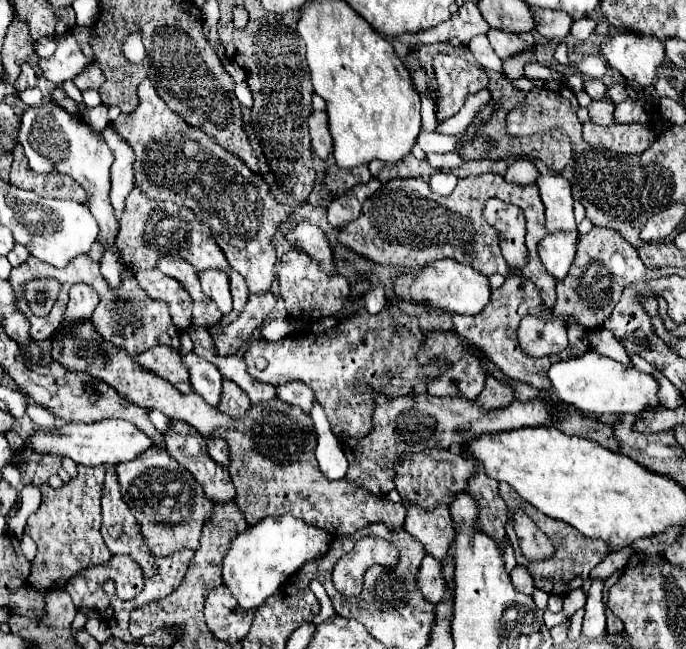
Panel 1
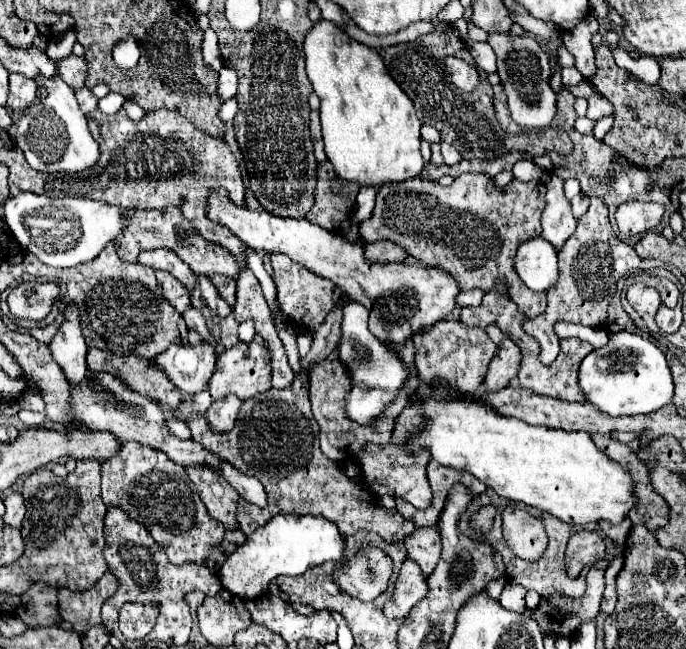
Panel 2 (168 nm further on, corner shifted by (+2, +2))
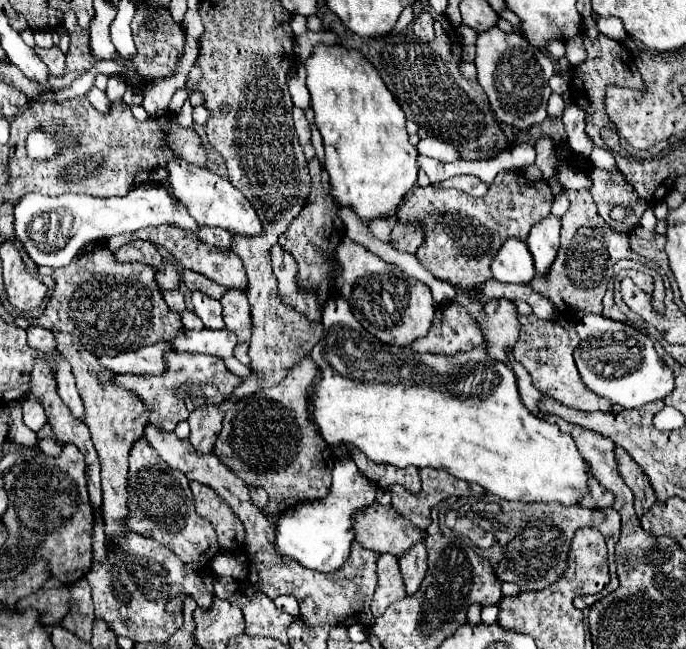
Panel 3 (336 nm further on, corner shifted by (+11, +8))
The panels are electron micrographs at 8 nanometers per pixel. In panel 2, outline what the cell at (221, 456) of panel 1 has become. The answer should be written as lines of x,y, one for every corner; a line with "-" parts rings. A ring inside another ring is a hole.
222,463
222,471
224,471
224,479
240,493
240,497
244,501
254,503
258,507
264,507
268,503
266,491
256,477
246,477
240,471
234,471
234,467
230,467
230,463

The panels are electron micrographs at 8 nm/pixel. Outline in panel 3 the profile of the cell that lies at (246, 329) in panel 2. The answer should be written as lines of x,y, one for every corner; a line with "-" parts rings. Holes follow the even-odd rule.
181,329
181,333
171,343
175,351
207,353
227,359
233,355
233,349
237,347
237,335
229,329
201,329
201,331

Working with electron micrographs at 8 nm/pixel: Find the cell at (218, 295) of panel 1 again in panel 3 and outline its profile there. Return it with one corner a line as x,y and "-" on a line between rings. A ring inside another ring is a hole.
193,291
193,307
205,327
209,327
209,329
225,327
225,323
221,319
221,303
217,299
211,299
209,295
205,295
201,291

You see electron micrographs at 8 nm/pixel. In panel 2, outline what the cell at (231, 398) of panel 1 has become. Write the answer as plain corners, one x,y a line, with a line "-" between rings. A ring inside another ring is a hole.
228,395
228,397
216,401
214,405
210,405
210,409
206,411
206,419
208,419
208,425
212,427
212,431
214,433
230,431
234,427
240,405
242,405
242,401
236,399
234,395

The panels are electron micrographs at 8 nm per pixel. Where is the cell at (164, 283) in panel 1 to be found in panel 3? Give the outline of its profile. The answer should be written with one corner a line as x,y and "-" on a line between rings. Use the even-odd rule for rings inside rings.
161,267
157,273
155,273
155,281
159,285
161,291
175,291
179,287
179,273
175,267

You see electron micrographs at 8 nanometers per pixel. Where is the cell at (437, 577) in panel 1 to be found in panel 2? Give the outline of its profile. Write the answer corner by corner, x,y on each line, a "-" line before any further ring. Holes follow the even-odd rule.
406,559
400,567
396,585
394,585
394,597
384,605
386,619
402,619
412,605
416,605
420,599
428,595
428,583
426,577
420,573
420,567

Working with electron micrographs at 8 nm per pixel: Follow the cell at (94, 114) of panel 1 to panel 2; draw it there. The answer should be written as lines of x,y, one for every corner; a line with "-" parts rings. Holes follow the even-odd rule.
110,91
104,99
100,99
98,109
100,109
102,113
106,113
106,115
112,115
112,113
116,113
116,111
122,107
122,103
124,103
124,101
126,101
126,99
124,99
122,95
118,95
118,93

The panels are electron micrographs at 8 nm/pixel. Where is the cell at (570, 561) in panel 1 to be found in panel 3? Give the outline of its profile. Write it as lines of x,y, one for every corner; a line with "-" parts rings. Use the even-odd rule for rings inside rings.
499,499
503,511
499,513
499,521
503,521
509,529
495,533
495,545
485,549
483,555
493,565
497,577
501,581
513,581
521,587
521,591
537,591
553,581
557,581
559,573
565,567
567,551
571,537
577,527
589,525
599,529
607,537
610,584
602,592
594,595
577,596
573,604
577,609
591,607
595,601
613,592
619,586
616,574
615,543
619,539
619,513
615,509
603,509
601,513
575,507
563,507
557,503
507,503

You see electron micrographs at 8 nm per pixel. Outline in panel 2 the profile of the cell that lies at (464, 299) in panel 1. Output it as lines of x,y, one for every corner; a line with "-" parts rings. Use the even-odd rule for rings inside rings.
222,187
210,191
206,217
218,225
228,227
248,247
266,253
284,253
312,273
336,283
348,299
362,303
370,311
368,327
370,333
380,341
390,339
392,343
406,343
406,339
420,335
448,317
456,307
454,299
460,289
446,271
406,263
370,263
364,257
362,245
350,243
344,237
334,235
306,219
282,219
270,215
268,211
238,207

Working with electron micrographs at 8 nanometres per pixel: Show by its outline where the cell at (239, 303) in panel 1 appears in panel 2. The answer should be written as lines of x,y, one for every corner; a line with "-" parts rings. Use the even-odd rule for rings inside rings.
210,275
208,279
218,289
220,297
232,307
236,303
236,281
230,277
224,277
224,275

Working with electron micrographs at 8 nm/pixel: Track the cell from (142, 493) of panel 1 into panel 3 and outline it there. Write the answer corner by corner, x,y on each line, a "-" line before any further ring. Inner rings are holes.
139,439
129,455
129,515
125,525
129,531
137,531
143,537
155,539
169,547
181,561
195,563
201,559
201,565
207,565
219,551
217,533
209,521
195,513
193,495
189,489
189,479
171,469
157,451
143,439

